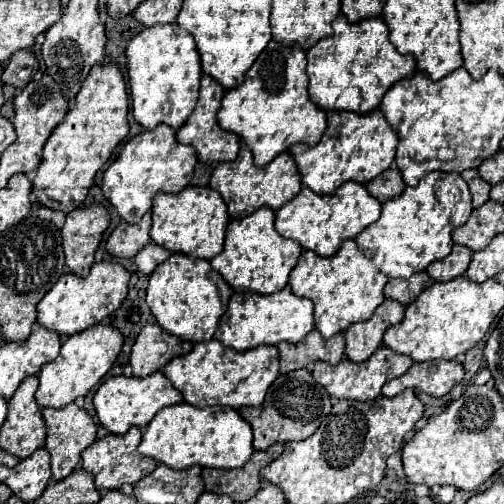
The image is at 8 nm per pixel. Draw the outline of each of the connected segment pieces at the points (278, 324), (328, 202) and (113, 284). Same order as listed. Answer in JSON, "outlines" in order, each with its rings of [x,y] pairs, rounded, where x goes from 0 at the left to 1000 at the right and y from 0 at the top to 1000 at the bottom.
{"outlines":[[[[560,571],[556,579],[544,583],[508,583],[508,579],[464,579],[456,587],[452,611],[444,627],[437,631],[433,655],[429,655],[429,675],[437,675],[444,687],[456,687],[464,694],[496,694],[516,683],[552,683],[560,675],[567,679],[599,679],[603,667],[623,651],[623,627],[619,627],[619,599],[611,591],[587,587],[575,571]]],[[[706,361],[679,365],[659,389],[631,389],[615,373],[599,373],[579,401],[548,417],[548,456],[563,472],[587,476],[599,492],[623,496],[635,508],[659,508],[679,476],[710,468],[754,429],[754,401]]],[[[218,516],[187,520],[179,544],[167,552],[135,540],[119,548],[119,556],[103,567],[103,575],[91,579],[91,587],[75,599],[75,643],[111,655],[119,667],[163,659],[167,651],[202,639],[246,599],[254,583],[254,560],[258,560],[258,540],[242,524]]]]}

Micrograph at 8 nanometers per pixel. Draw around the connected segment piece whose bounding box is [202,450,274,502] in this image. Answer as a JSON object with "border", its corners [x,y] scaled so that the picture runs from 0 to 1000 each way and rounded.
{"border":[[[508,893],[480,929],[464,929],[464,933],[405,929],[401,952],[413,976],[452,980],[468,996],[484,996],[516,972],[516,933],[540,913],[544,905],[536,897]]]}

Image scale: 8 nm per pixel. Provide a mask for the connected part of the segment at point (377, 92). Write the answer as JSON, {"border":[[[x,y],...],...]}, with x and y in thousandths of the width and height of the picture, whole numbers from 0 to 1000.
{"border":[[[675,28],[659,48],[659,71],[631,79],[611,103],[607,143],[615,151],[615,190],[643,218],[698,218],[710,226],[738,222],[754,210],[766,179],[825,139],[817,107],[794,107],[774,83],[770,48],[754,36],[718,36],[714,44],[690,44]]]}

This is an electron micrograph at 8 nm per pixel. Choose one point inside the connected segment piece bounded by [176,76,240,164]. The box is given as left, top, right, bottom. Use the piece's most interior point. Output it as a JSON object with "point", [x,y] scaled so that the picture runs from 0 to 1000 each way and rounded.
{"point":[423,286]}

